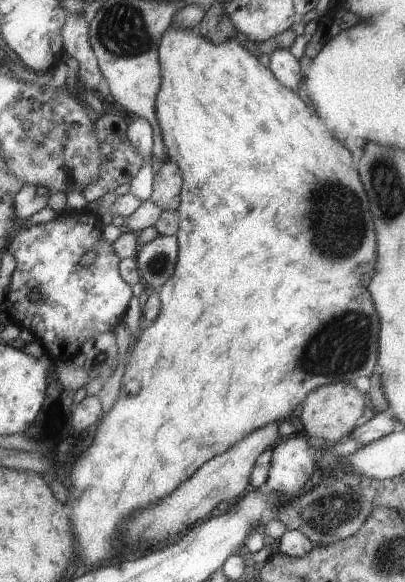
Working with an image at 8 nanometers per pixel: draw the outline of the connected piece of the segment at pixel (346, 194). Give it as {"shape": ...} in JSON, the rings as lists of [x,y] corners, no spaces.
{"shape":[[[170,24],[161,35],[157,52],[160,61],[160,90],[156,94],[155,104],[157,126],[169,160],[179,166],[181,176],[185,179],[185,188],[181,187],[180,204],[177,208],[178,227],[175,235],[178,253],[174,271],[156,290],[160,300],[159,312],[151,326],[139,332],[139,338],[127,358],[115,403],[100,418],[93,440],[71,468],[71,488],[67,504],[71,508],[69,516],[73,520],[77,556],[87,566],[99,564],[115,556],[115,552],[119,550],[119,542],[115,540],[113,530],[133,510],[143,508],[163,498],[165,494],[171,494],[205,462],[224,453],[250,432],[269,422],[281,423],[288,419],[295,406],[301,404],[307,398],[308,392],[316,387],[339,381],[348,383],[359,376],[369,376],[377,358],[379,318],[367,292],[367,284],[373,276],[375,266],[375,236],[369,218],[367,196],[361,184],[361,174],[357,172],[357,164],[353,164],[351,154],[335,138],[331,138],[313,108],[305,106],[295,90],[287,90],[271,71],[259,64],[256,56],[235,39],[224,40],[215,46],[201,35],[192,34],[189,30],[178,30]]]}

